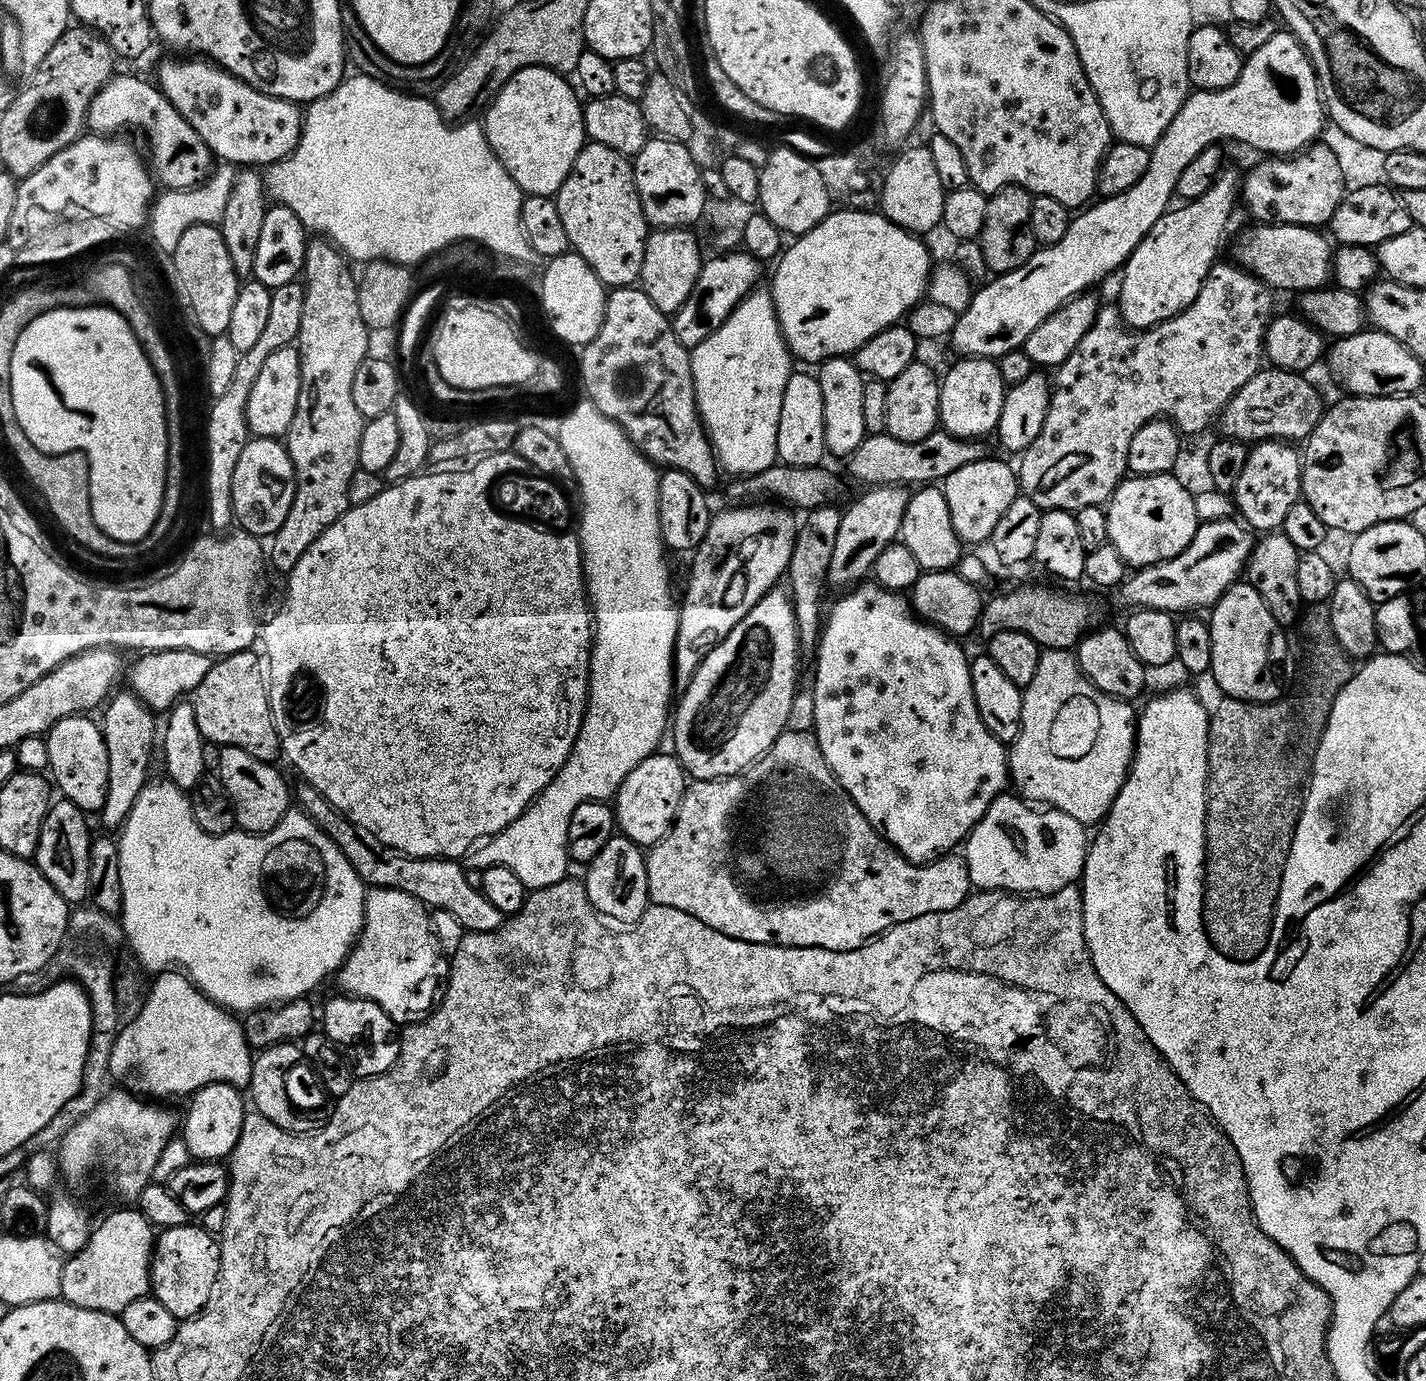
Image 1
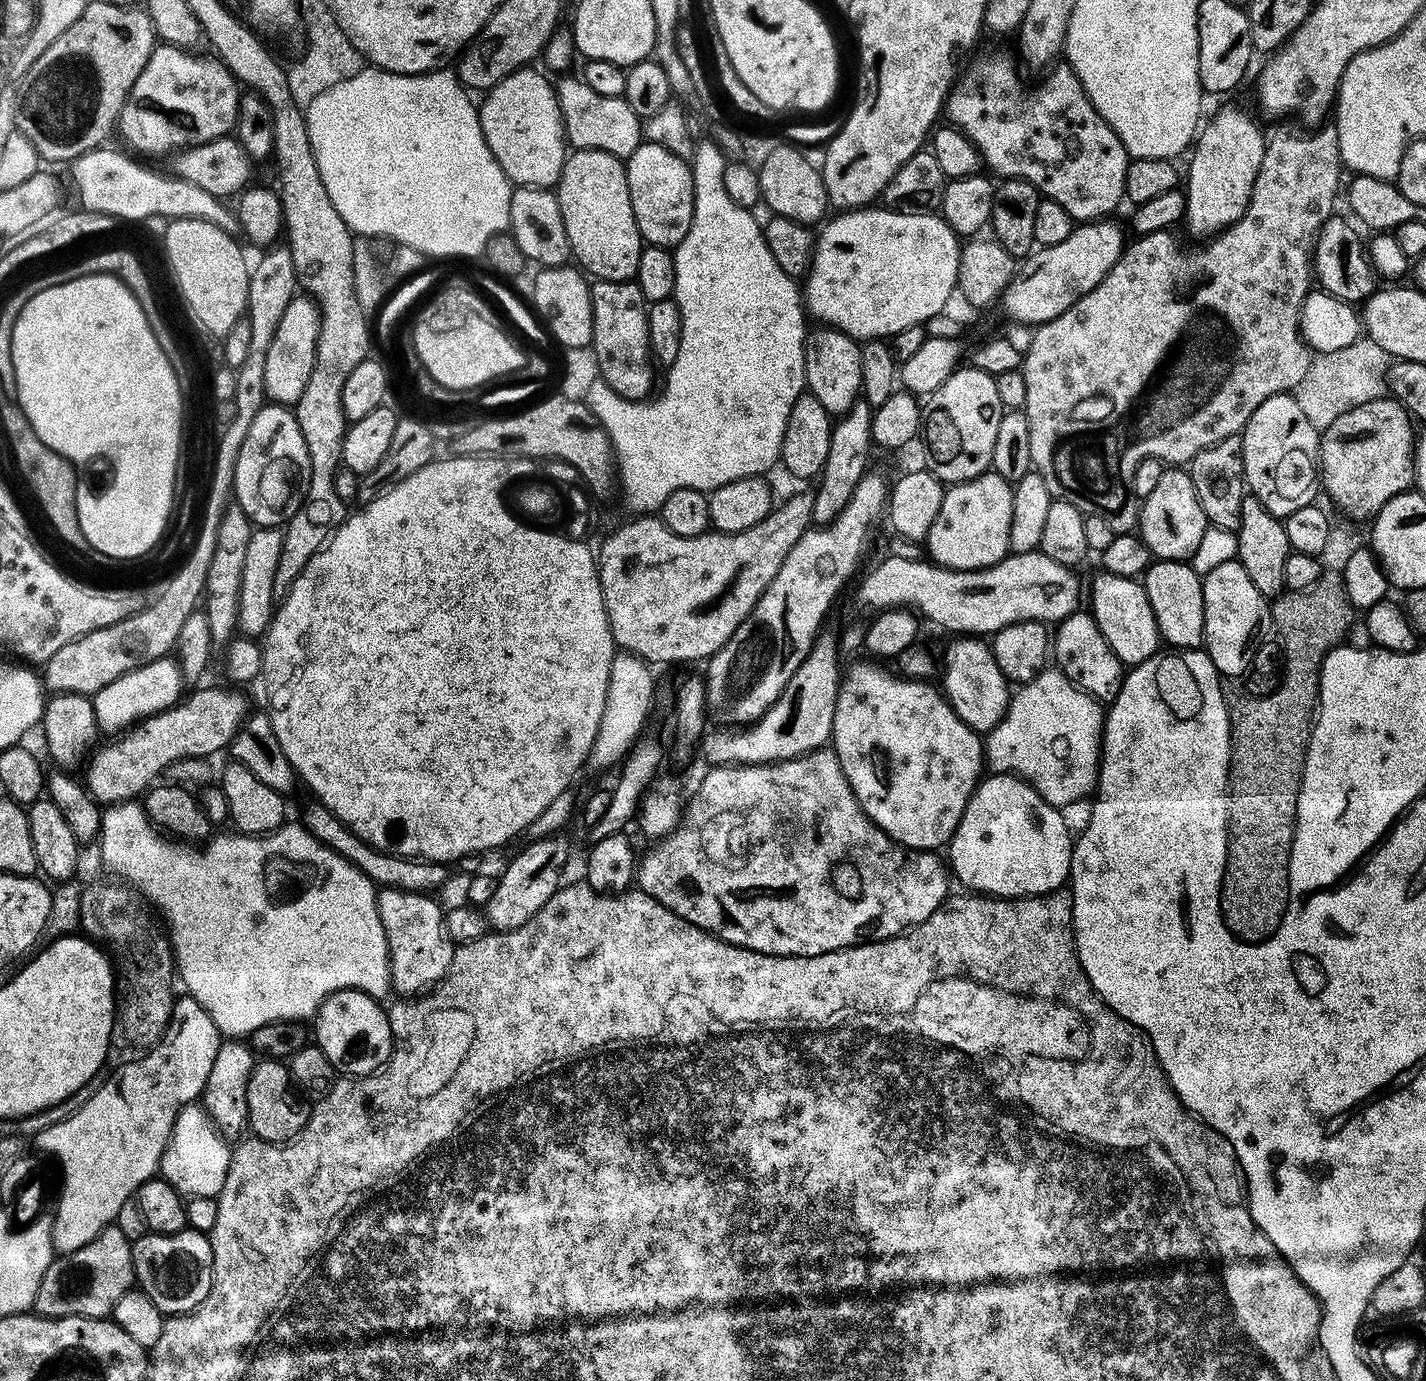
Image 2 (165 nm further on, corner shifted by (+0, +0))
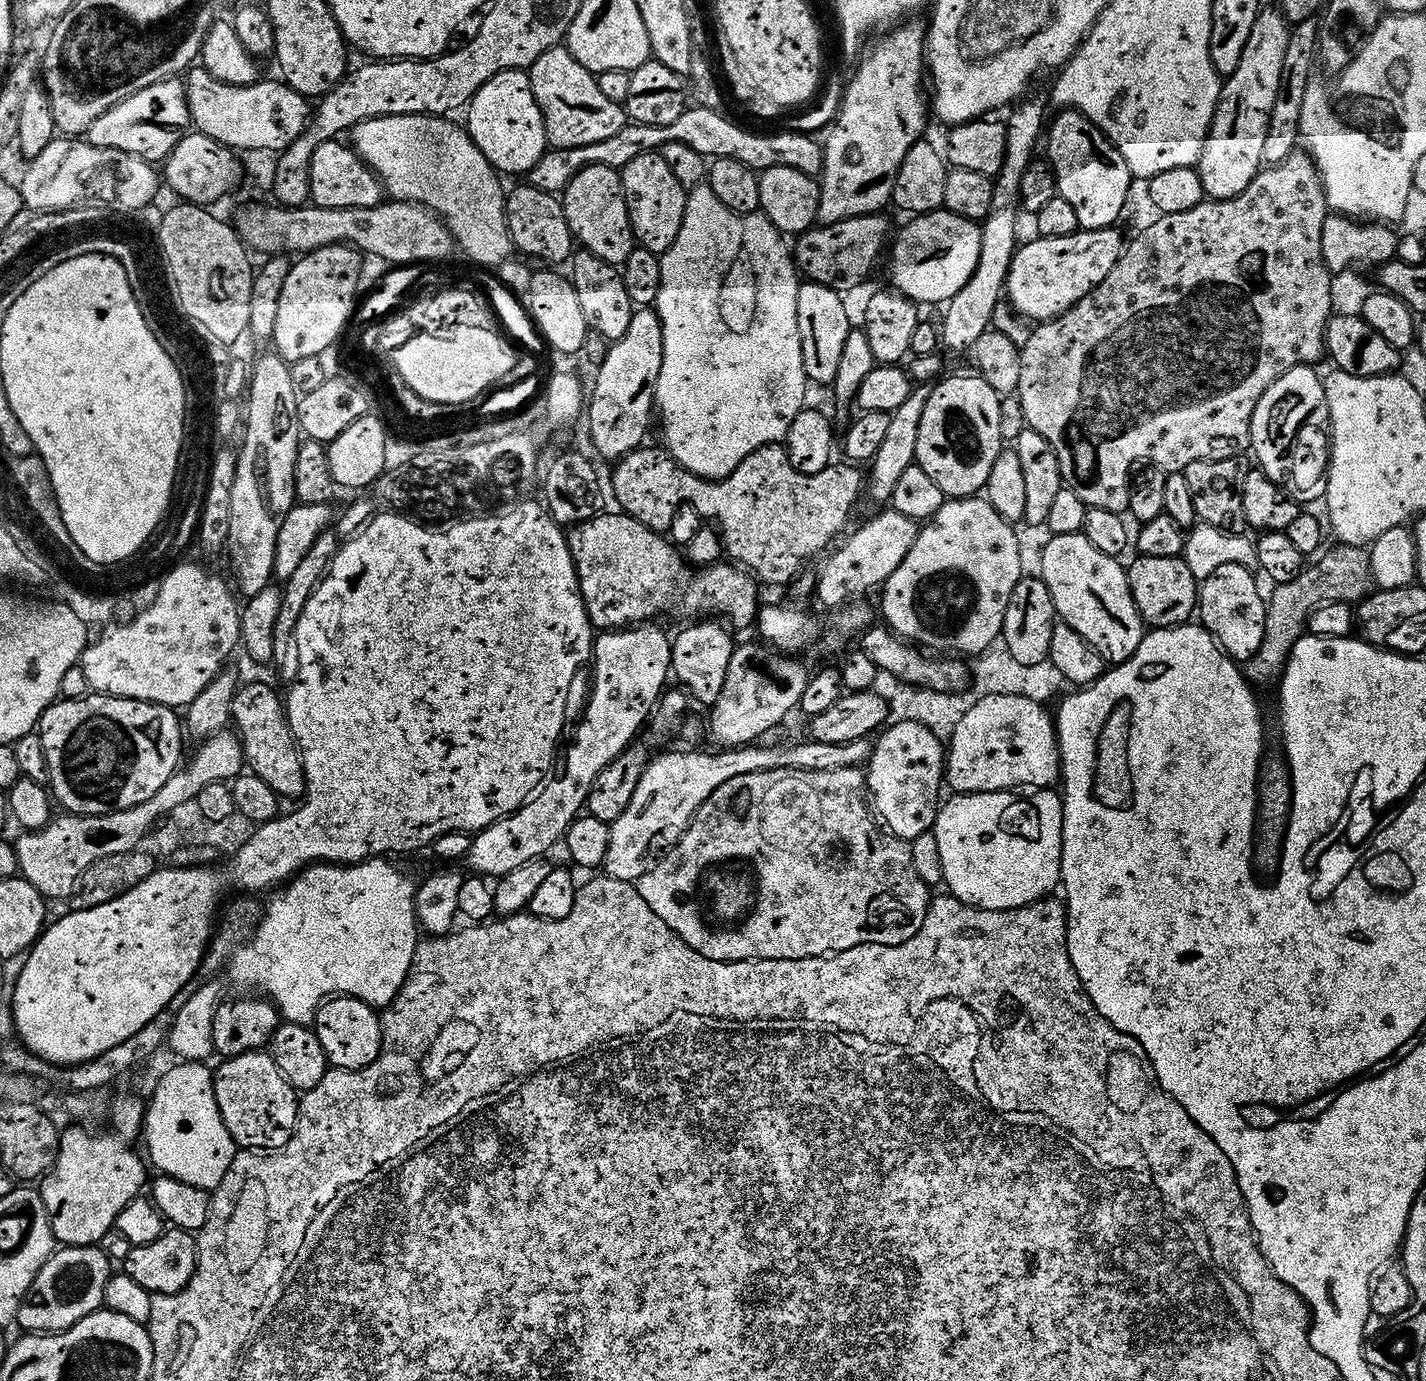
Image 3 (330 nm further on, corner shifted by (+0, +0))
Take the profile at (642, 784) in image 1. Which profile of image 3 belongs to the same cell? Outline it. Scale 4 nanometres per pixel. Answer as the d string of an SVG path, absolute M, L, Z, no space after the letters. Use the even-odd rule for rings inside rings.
M700 618L695 622L688 622L688 625L677 636L671 637L671 675L681 684L677 685L693 701L701 700L705 706L711 706L721 693L722 682L725 681L727 666L734 647L734 639L732 640L731 634L733 635L719 619Z

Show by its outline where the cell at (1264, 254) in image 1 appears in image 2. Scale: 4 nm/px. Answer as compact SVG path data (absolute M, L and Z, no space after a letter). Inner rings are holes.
M1333 214L1324 223L1320 233L1316 235L1316 248L1312 252L1312 270L1315 283L1323 291L1356 306L1376 291L1378 273L1368 258L1365 241L1360 241L1360 236L1356 233L1357 225L1351 219L1348 220L1343 220L1340 214Z

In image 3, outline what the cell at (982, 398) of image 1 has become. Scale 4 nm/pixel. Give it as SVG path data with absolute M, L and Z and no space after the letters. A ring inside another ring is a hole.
M945 375L933 387L930 398L926 398L926 410L922 410L922 422L918 422L914 463L938 482L948 498L977 495L986 478L990 478L990 466L994 466L994 458L998 458L1002 447L999 434L1001 397L980 375L971 375Z

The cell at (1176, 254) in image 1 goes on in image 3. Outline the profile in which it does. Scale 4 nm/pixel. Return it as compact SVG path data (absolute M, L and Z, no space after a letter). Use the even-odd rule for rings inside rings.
M1261 7L1250 29L1250 38L1246 38L1242 58L1238 58L1237 68L1221 83L1220 100L1194 165L1205 197L1232 200L1250 186L1260 171L1268 115L1270 106L1274 106L1274 94L1278 94L1278 78L1282 78L1282 57L1286 54L1289 31L1289 21L1284 19L1279 7Z

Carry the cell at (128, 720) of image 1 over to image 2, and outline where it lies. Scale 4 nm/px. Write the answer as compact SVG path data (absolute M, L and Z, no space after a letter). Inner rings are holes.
M163 658L138 666L114 678L114 682L102 686L102 690L98 690L95 696L91 697L97 725L103 731L105 728L106 731L112 732L108 734L123 733L145 716L153 716L156 712L165 712L167 708L171 708L181 699L184 687L186 688L186 681L181 676L180 665L175 659Z

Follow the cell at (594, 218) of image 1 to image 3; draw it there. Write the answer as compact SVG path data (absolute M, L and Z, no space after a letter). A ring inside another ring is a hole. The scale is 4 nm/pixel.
M601 164L578 170L564 188L562 203L573 241L583 251L602 258L602 262L624 265L626 258L630 258L634 237L619 171Z

